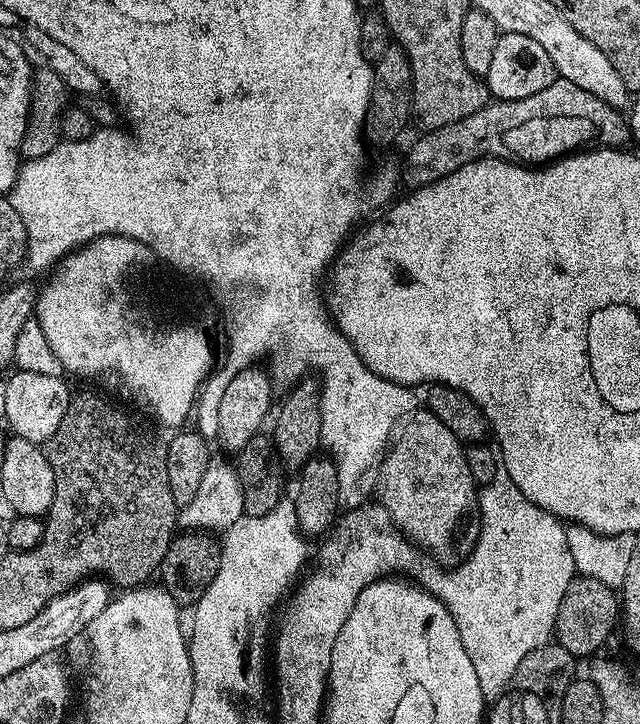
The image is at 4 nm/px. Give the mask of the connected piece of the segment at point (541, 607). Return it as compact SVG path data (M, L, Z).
M502 470L497 473L492 482L484 484L479 489L479 501L480 533L472 552L460 560L455 571L432 572L432 568L424 568L424 572L420 572L420 576L424 576L424 583L420 587L430 594L434 594L450 610L450 614L458 626L458 634L462 634L462 646L466 646L466 654L470 654L470 662L474 662L474 671L478 674L478 686L482 686L485 701L494 702L503 694L504 689L514 678L522 658L526 658L526 654L538 650L553 639L556 631L556 619L558 618L558 606L562 606L562 594L566 594L566 586L570 586L572 577L577 575L577 570L574 566L574 558L570 558L570 546L566 542L565 521L559 520L554 514L550 514L538 506L534 506L534 502L530 502L530 498L526 498L526 494L522 490L518 490L518 486L514 486L514 482L510 482L510 478Z

